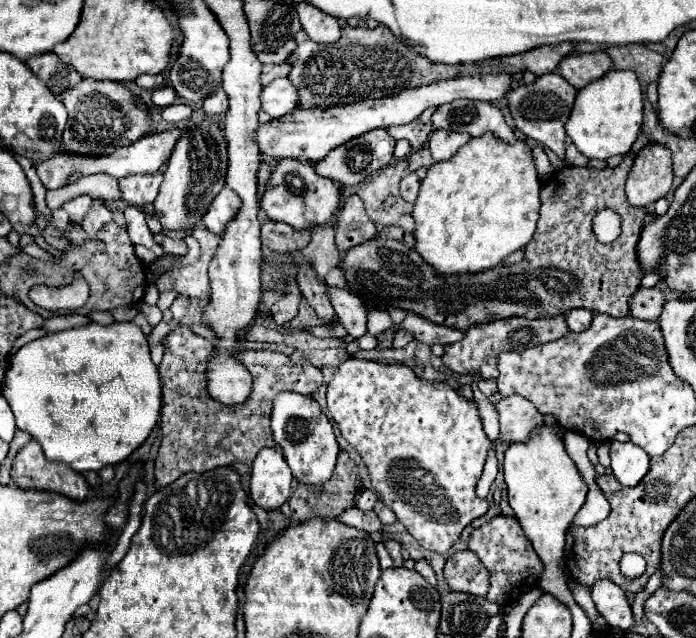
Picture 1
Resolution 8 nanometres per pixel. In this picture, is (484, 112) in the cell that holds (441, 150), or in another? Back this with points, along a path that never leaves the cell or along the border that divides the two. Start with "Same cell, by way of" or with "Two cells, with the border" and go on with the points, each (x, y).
Two cells, with the border (433, 130), (448, 130), (458, 133), (466, 132), (471, 135), (471, 138)

